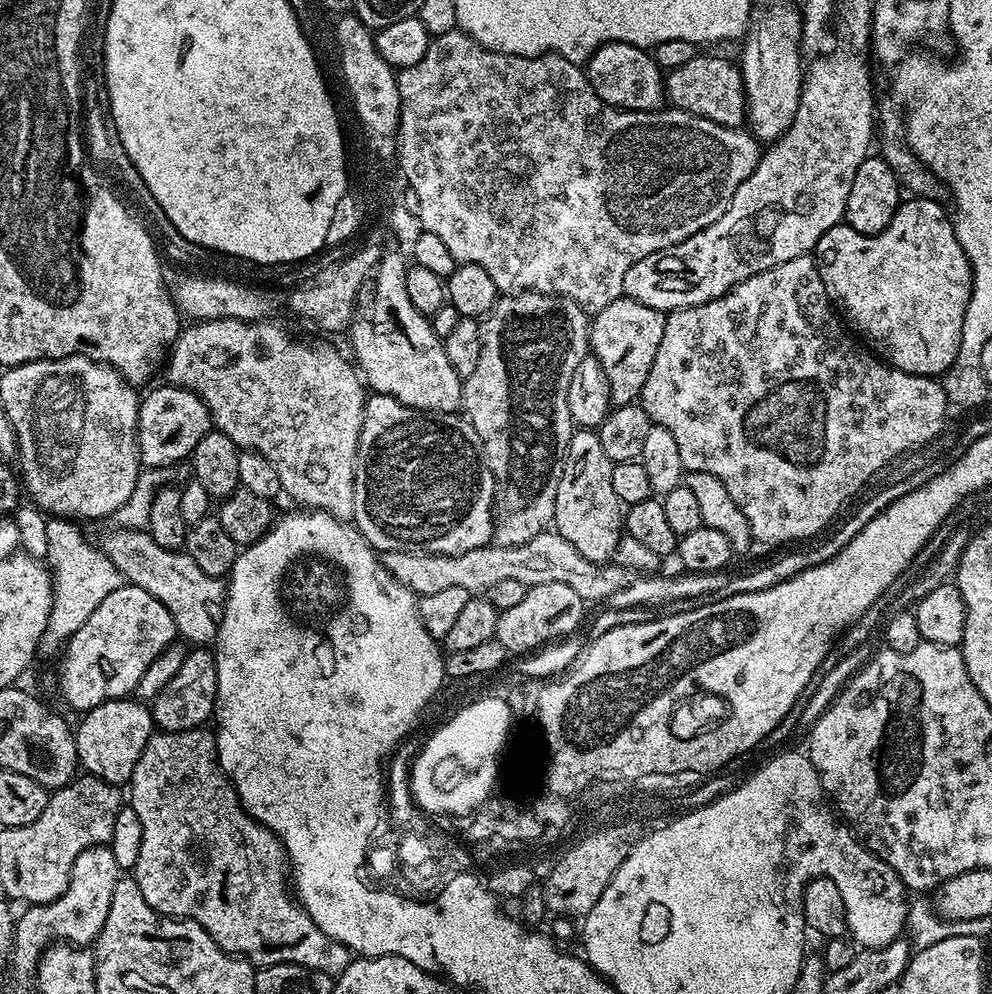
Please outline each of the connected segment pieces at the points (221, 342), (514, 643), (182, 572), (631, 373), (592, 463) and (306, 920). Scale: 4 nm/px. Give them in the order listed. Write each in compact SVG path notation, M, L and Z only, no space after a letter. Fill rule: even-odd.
M227 318L222 320L201 320L199 322L193 323L191 325L193 328L185 327L183 331L181 331L178 339L175 340L172 345L170 345L170 351L167 353L166 356L166 368L168 364L168 376L166 376L167 383L174 384L178 388L188 388L192 392L198 393L202 402L204 402L208 407L208 413L210 413L210 415L212 416L212 422L215 431L226 434L226 438L230 438L230 442L234 442L236 444L236 447L241 450L247 450L249 452L257 452L258 454L262 454L262 458L266 458L266 462L270 462L270 466L274 466L274 470L278 470L278 482L280 483L280 487L285 497L288 495L290 499L297 500L297 502L300 504L305 504L305 506L308 507L305 509L315 510L317 513L325 512L326 514L330 514L336 520L347 521L349 517L351 517L352 511L354 510L354 466L356 465L356 451L358 450L360 431L362 430L362 422L364 421L364 402L366 399L366 388L365 385L362 383L361 373L357 371L357 369L353 367L351 363L349 363L350 365L348 365L347 362L344 361L338 353L323 352L323 350L320 348L311 348L310 345L303 344L303 342L300 340L295 340L295 338L292 337L291 334L288 333L282 325L275 324L274 321L268 319L269 318L261 318L254 321L230 320Z
M562 582L533 584L522 602L503 609L496 618L495 640L503 646L505 653L528 654L539 650L549 642L559 641L560 636L568 636L580 624L584 616L585 601L580 599L570 586Z
M130 529L112 530L104 540L103 555L108 556L110 562L123 574L125 581L130 584L137 584L142 590L154 594L166 610L174 618L174 626L181 637L185 636L194 646L208 646L216 639L218 631L218 613L221 611L226 595L226 584L219 576L206 574L206 570L200 569L198 562L190 558L187 551L172 551L158 546L157 542L147 531L132 531Z
M627 298L610 302L591 317L588 347L604 371L604 382L613 405L633 403L644 389L650 366L654 366L654 354L658 354L658 342L662 342L664 317L665 313Z
M577 427L564 451L564 469L558 478L558 494L554 498L554 514L552 515L554 531L562 538L566 538L566 542L570 542L570 546L574 546L574 550L578 550L582 558L601 566L615 557L624 526L622 505L618 494L614 494L614 485L610 479L612 465L612 460L606 458L602 450L599 431Z
M207 727L191 728L185 732L161 732L157 731L146 742L146 750L142 750L142 758L138 758L138 766L134 770L130 781L132 788L132 800L130 806L138 814L142 824L142 844L138 853L138 860L134 869L134 879L138 890L142 890L142 898L162 916L175 916L185 920L198 922L218 942L223 952L233 956L247 958L254 966L265 968L271 964L297 964L312 968L316 972L324 972L333 978L341 976L346 966L352 963L354 956L344 944L332 940L306 914L306 910L294 899L290 891L289 881L286 879L286 853L274 833L256 823L240 806L240 800L236 797L236 790L232 787L232 781L224 775L220 768L220 756L216 753L216 737Z

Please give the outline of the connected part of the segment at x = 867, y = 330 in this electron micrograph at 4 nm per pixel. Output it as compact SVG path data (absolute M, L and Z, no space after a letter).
M936 198L908 199L905 199L900 207L896 209L894 218L890 218L890 222L887 226L885 226L881 232L875 232L872 236L862 234L858 230L851 228L849 224L843 222L835 224L830 230L826 230L826 234L822 234L822 238L816 243L814 259L818 266L818 270L820 271L822 282L828 291L829 300L831 300L833 305L843 313L846 320L846 315L848 315L849 321L847 320L847 323L850 325L851 331L855 333L857 337L867 341L873 353L879 354L887 363L891 364L893 368L897 368L903 372L909 372L915 376L940 378L956 363L956 355L960 349L962 322L964 321L964 315L966 314L968 300L972 297L972 267L968 264L966 254L958 242L953 221L950 219L950 216L947 216L947 214L944 213L943 206L936 201Z

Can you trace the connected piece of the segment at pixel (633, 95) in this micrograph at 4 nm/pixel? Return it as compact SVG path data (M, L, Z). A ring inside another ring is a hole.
M603 44L588 59L586 71L592 89L610 106L625 108L627 112L654 112L666 100L666 84L660 68L648 57L645 49L635 44Z

